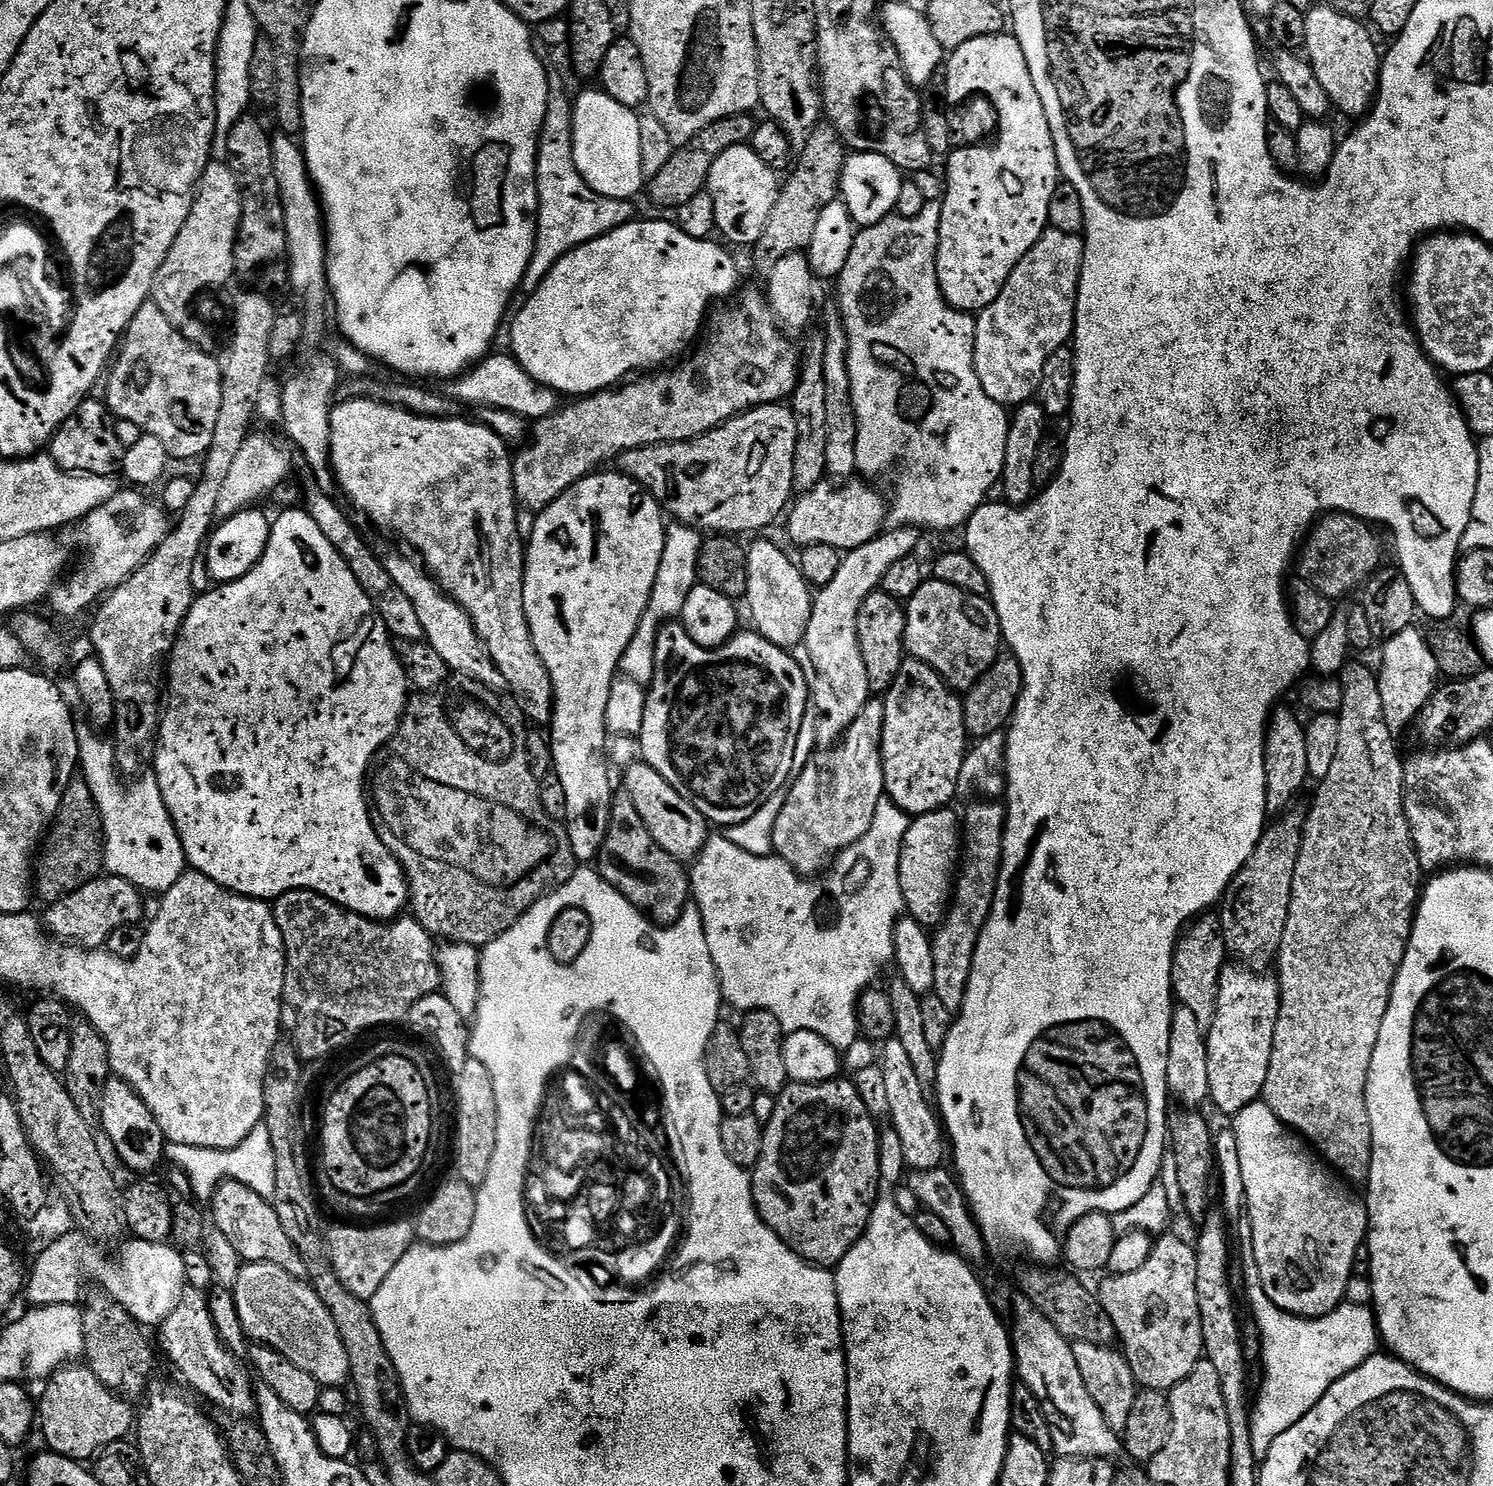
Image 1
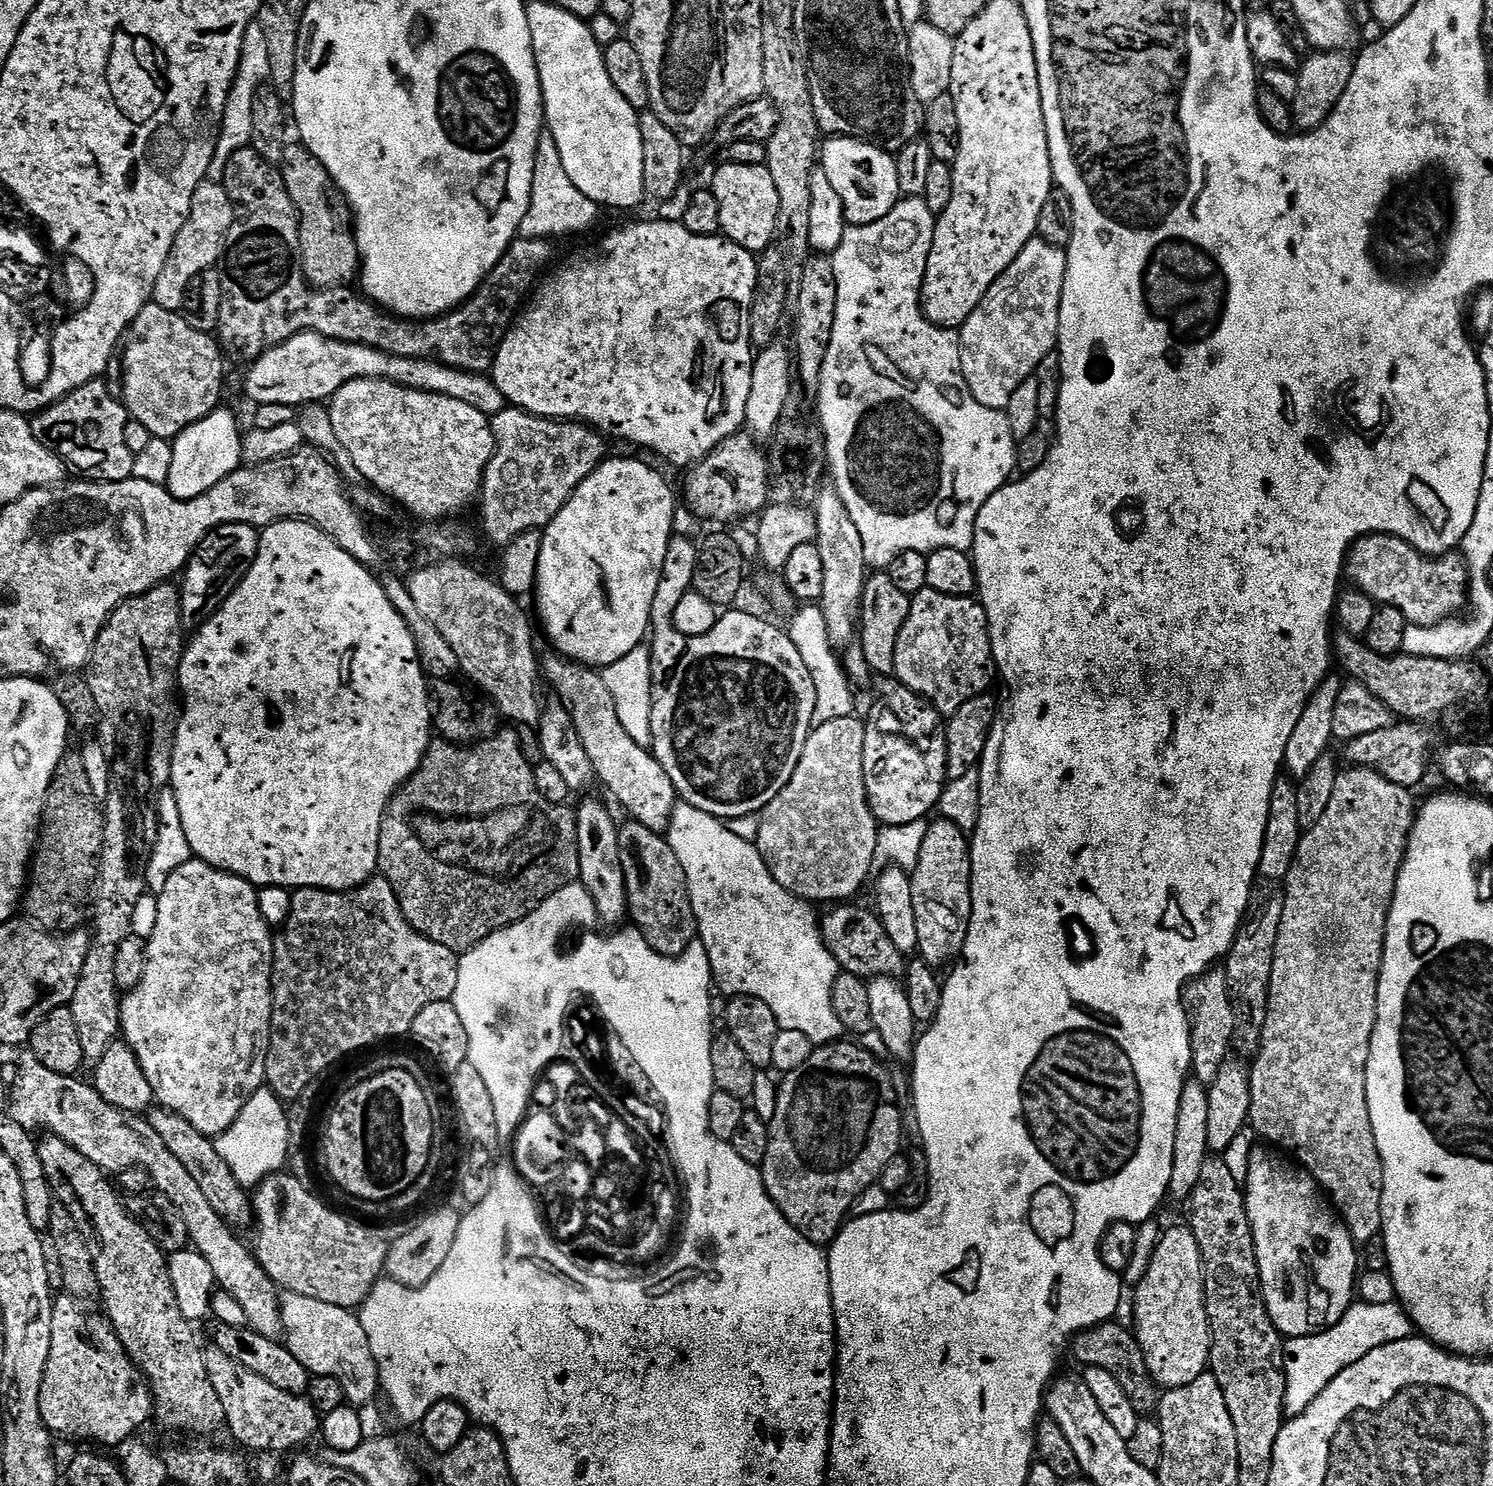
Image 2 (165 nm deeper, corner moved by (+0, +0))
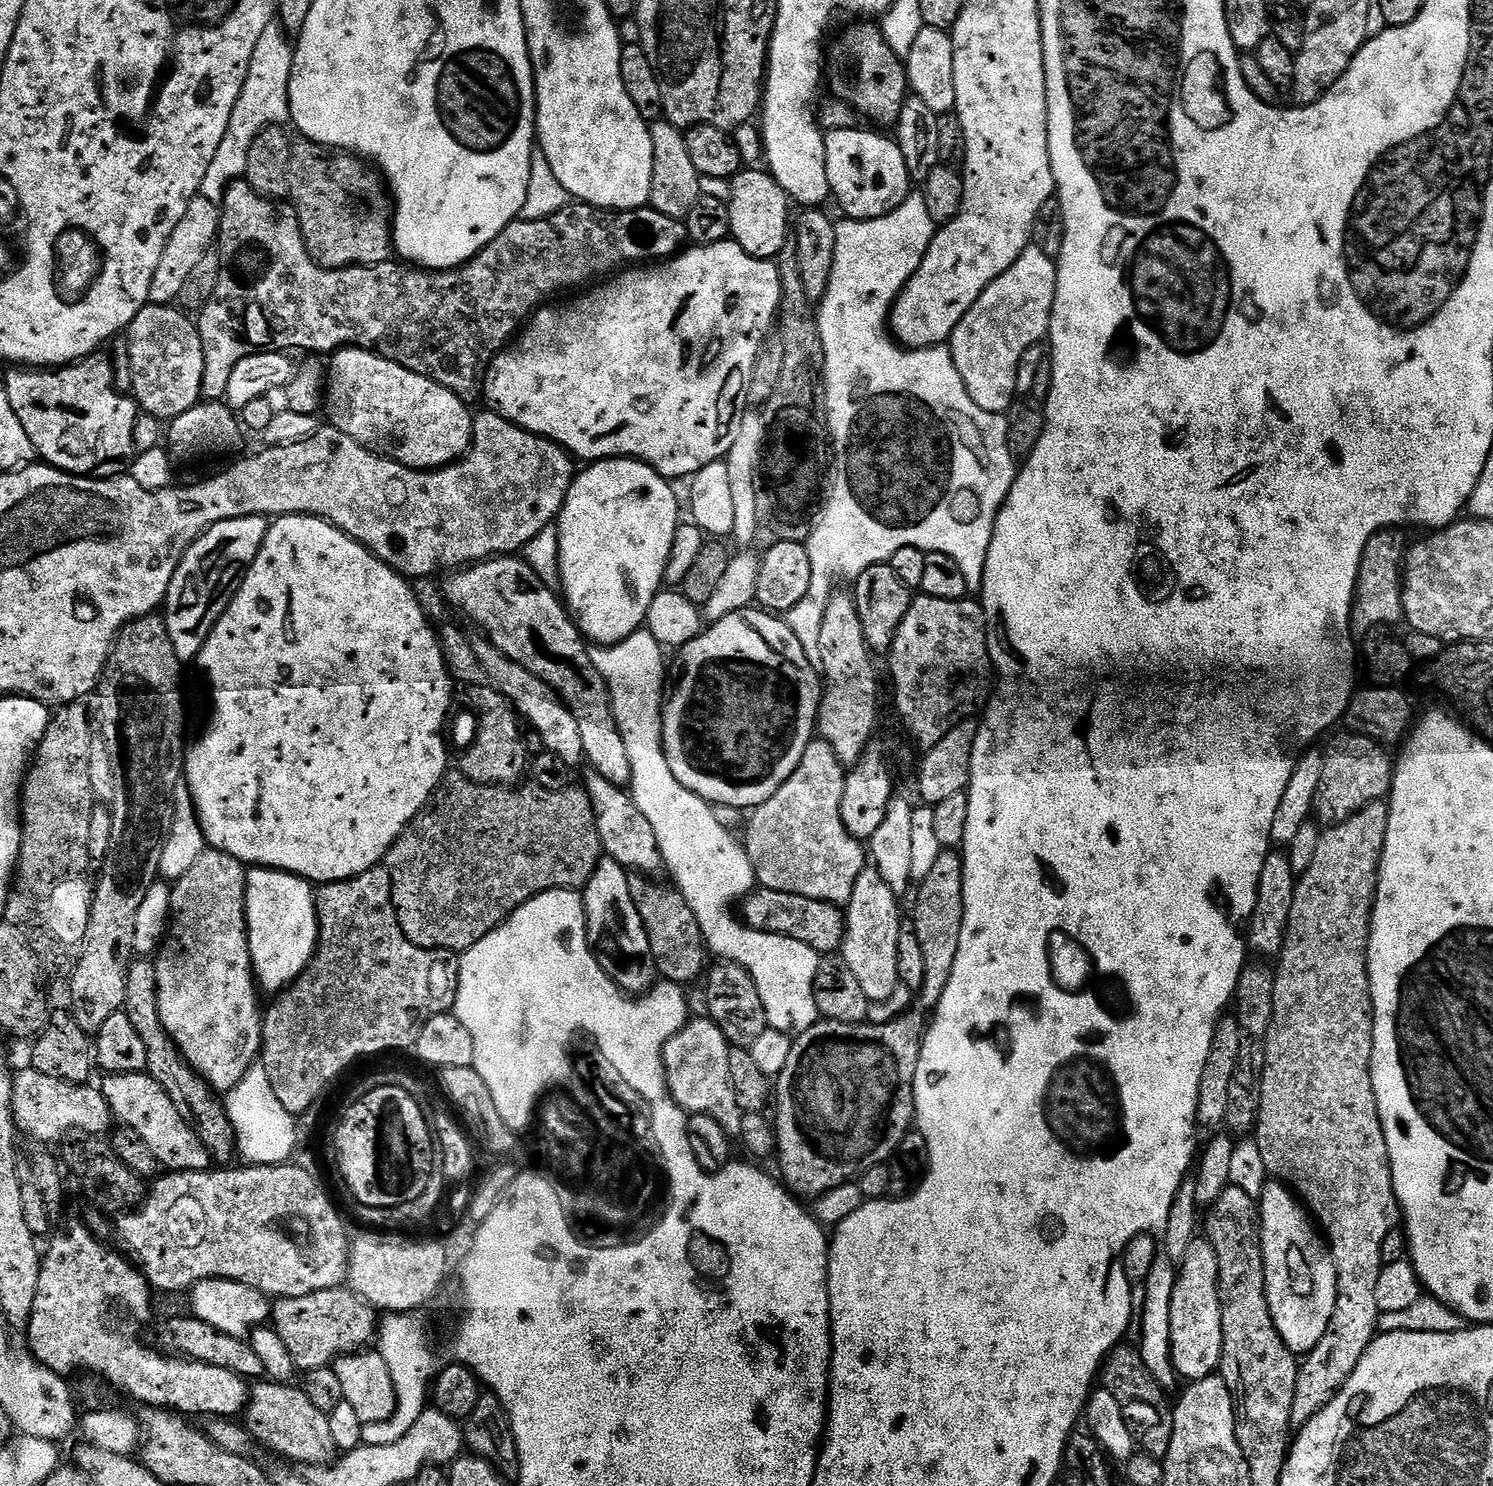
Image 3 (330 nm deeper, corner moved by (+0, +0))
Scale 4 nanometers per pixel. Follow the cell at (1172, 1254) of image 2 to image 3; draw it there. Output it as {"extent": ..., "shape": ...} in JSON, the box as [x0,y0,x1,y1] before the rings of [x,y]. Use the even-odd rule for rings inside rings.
{"extent":[1170,1238,1222,1382],"shape":[[[1197,1238],[1190,1242],[1184,1259],[1179,1261],[1173,1300],[1170,1302],[1170,1346],[1172,1364],[1177,1377],[1191,1382],[1213,1375],[1220,1367],[1222,1358],[1222,1310],[1220,1309],[1220,1291],[1218,1290],[1218,1260],[1210,1242],[1206,1238]]]}

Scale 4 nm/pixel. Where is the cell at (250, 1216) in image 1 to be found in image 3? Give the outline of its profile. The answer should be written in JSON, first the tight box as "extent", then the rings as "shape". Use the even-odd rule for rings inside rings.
{"extent":[102,1072,213,1172],"shape":[[[113,1072],[103,1079],[102,1091],[113,1117],[123,1127],[136,1131],[150,1145],[161,1169],[168,1172],[207,1172],[213,1167],[210,1150],[202,1146],[202,1138],[198,1138],[188,1120],[178,1114],[178,1106],[174,1106],[170,1094],[158,1086],[153,1076],[147,1072]]]}

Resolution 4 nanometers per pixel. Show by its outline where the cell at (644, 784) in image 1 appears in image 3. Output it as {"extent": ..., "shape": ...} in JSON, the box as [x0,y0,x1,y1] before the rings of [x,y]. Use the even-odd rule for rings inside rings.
{"extent":[444,554,632,786],"shape":[[[516,554],[507,556],[494,556],[491,560],[481,560],[480,563],[471,566],[465,566],[459,570],[453,571],[452,576],[444,584],[444,596],[465,616],[468,620],[477,620],[484,627],[483,635],[489,640],[496,649],[502,654],[506,654],[506,658],[510,658],[514,662],[518,662],[522,666],[526,666],[526,670],[530,670],[530,674],[534,674],[538,678],[542,678],[542,682],[550,685],[556,691],[564,705],[570,710],[570,714],[574,714],[574,722],[578,722],[578,730],[582,733],[582,746],[584,747],[584,760],[589,764],[591,771],[602,774],[602,778],[606,778],[606,782],[614,782],[621,786],[631,785],[632,771],[630,770],[630,757],[626,755],[626,742],[622,742],[622,736],[616,725],[616,715],[612,713],[612,699],[608,697],[608,687],[606,682],[598,670],[594,666],[590,655],[589,645],[586,643],[586,638],[582,635],[579,628],[576,626],[576,621],[572,619],[563,599],[550,587],[546,586],[546,582],[542,582],[542,578],[538,578],[538,574],[534,574],[534,570]]]}

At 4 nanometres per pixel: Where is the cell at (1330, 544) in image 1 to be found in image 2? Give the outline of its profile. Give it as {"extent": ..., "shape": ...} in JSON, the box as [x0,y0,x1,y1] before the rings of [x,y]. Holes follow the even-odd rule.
{"extent":[1344,532,1470,628],"shape":[[[1372,532],[1368,536],[1361,536],[1348,549],[1348,558],[1344,565],[1344,576],[1347,583],[1359,592],[1364,592],[1377,605],[1385,604],[1402,610],[1409,625],[1418,628],[1429,628],[1434,624],[1441,624],[1444,620],[1453,619],[1464,607],[1470,604],[1470,577],[1468,566],[1464,563],[1463,555],[1453,550],[1442,556],[1424,556],[1410,546],[1408,540],[1401,536],[1392,536],[1389,532]]]}

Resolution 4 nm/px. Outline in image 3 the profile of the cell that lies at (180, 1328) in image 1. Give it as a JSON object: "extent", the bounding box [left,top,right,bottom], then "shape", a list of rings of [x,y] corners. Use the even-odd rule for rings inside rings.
{"extent":[242,1382,338,1468],"shape":[[[275,1382],[253,1383],[248,1394],[248,1406],[242,1413],[246,1431],[253,1441],[261,1440],[270,1451],[309,1468],[327,1466],[337,1459],[338,1449],[330,1434],[328,1417],[329,1413],[317,1410],[311,1404],[303,1387]]]}

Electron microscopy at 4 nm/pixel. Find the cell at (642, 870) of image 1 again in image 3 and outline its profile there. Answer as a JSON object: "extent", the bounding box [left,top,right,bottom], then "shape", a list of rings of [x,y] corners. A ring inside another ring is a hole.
{"extent":[628,874,706,986],"shape":[[[644,874],[629,875],[628,881],[630,898],[634,898],[634,906],[638,906],[638,914],[650,942],[652,963],[657,973],[670,984],[688,986],[699,981],[706,968],[706,945],[698,926],[698,918],[694,918],[694,910],[690,910],[686,898],[682,898],[675,887],[667,883],[659,884],[656,878],[649,878]]]}

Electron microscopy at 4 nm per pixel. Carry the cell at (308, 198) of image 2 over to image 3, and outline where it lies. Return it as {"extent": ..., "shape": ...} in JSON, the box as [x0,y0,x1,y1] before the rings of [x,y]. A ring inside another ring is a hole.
{"extent":[288,139,394,270],"shape":[[[293,139],[288,196],[298,214],[306,250],[316,264],[324,268],[347,270],[369,264],[386,264],[393,259],[394,200],[383,175],[361,157],[351,152],[342,152],[339,148],[327,148],[325,144],[313,140]]]}

